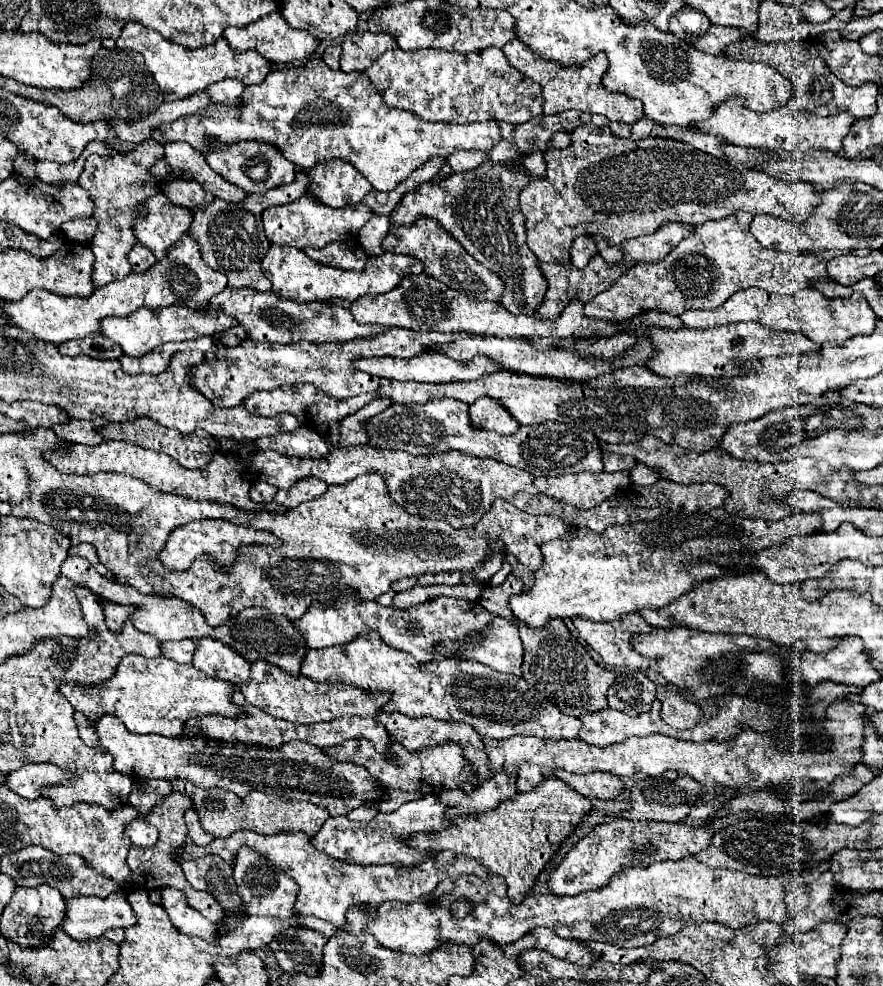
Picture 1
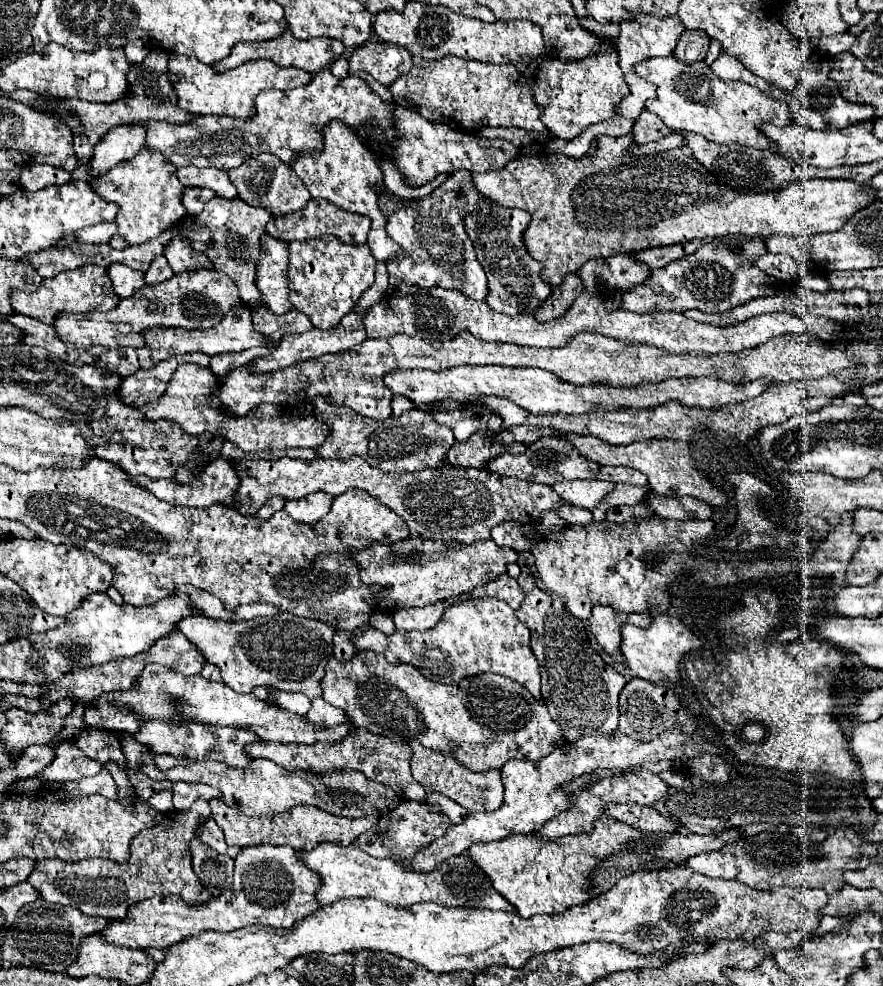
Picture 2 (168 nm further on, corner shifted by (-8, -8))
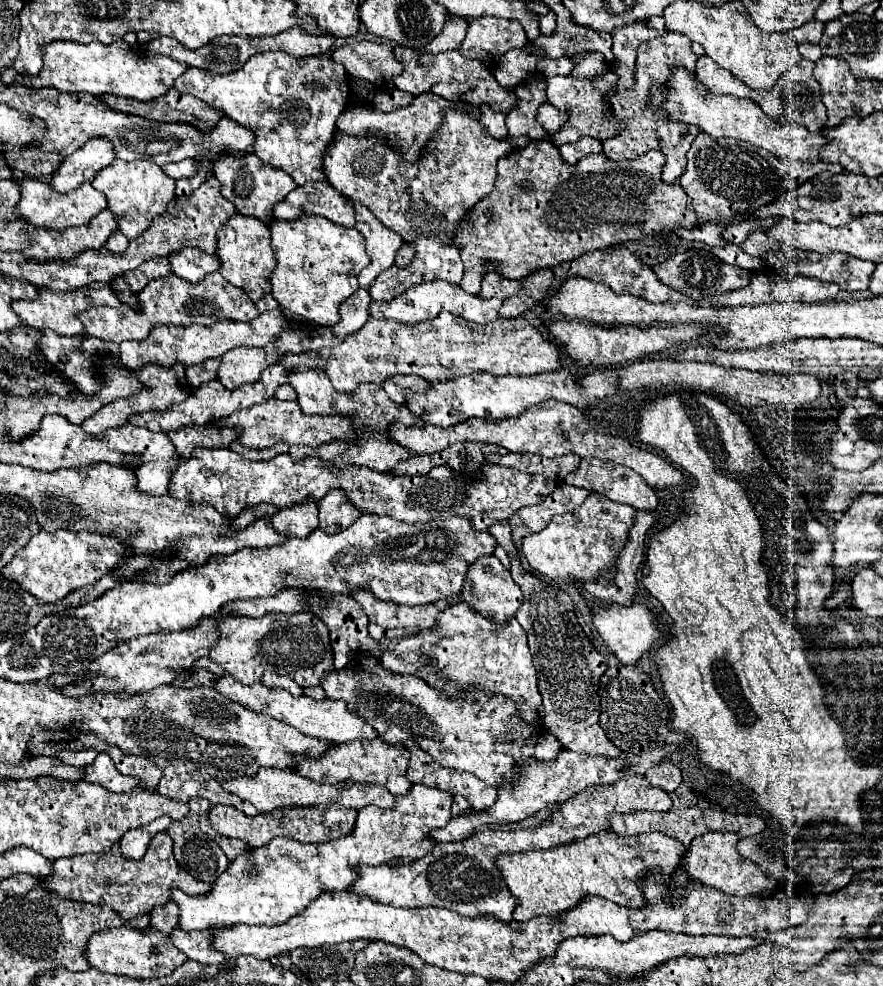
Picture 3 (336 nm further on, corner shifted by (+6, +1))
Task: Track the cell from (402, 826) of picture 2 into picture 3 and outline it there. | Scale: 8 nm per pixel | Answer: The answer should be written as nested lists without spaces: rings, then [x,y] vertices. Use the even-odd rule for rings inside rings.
[[[412,785],[410,793],[396,797],[394,809],[378,809],[378,807],[362,807],[358,811],[356,825],[348,837],[332,839],[326,843],[312,843],[304,845],[290,837],[274,837],[268,845],[258,849],[248,849],[242,855],[238,855],[234,861],[230,861],[228,869],[218,875],[212,889],[204,895],[186,895],[180,889],[170,891],[170,899],[178,905],[178,927],[182,931],[202,931],[212,929],[216,925],[234,925],[234,923],[246,923],[246,925],[280,925],[286,923],[290,917],[298,915],[302,909],[310,905],[320,893],[326,891],[346,891],[348,885],[356,879],[352,865],[382,865],[382,863],[408,863],[418,857],[424,857],[432,847],[434,841],[430,839],[430,831],[444,827],[452,813],[450,813],[450,801],[452,795],[440,789],[432,789],[426,785]]]

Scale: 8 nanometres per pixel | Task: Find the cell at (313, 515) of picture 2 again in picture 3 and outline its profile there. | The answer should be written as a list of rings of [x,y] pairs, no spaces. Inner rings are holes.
[[[314,501],[290,505],[286,509],[280,509],[272,517],[272,525],[276,527],[276,531],[286,533],[290,537],[306,537],[318,527],[318,507]]]

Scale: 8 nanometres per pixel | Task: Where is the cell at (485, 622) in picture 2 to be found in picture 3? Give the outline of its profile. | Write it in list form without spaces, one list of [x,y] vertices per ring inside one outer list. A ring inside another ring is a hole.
[[[460,601],[458,605],[446,607],[438,615],[438,625],[428,631],[420,631],[416,635],[406,635],[400,639],[380,639],[380,649],[382,649],[382,665],[384,669],[392,673],[410,673],[420,679],[424,679],[430,687],[444,691],[448,697],[462,697],[464,689],[468,685],[476,687],[486,687],[486,693],[504,693],[516,701],[516,707],[522,711],[522,717],[528,723],[542,723],[542,697],[536,687],[536,669],[532,665],[532,655],[526,645],[526,633],[520,627],[520,623],[514,619],[510,625],[494,625],[494,621],[484,621],[484,617],[478,617],[470,605]]]

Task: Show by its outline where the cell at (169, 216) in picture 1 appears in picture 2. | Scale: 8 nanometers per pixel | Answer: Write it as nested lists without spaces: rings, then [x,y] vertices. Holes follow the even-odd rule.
[[[172,226],[168,228],[174,232],[174,240],[170,242],[170,246],[166,246],[166,260],[170,262],[170,268],[174,270],[174,274],[180,274],[180,272],[190,272],[190,270],[200,270],[200,268],[206,268],[206,270],[214,270],[212,262],[208,260],[208,256],[192,250],[188,246],[188,242],[184,242],[184,236],[178,232],[178,226]]]

